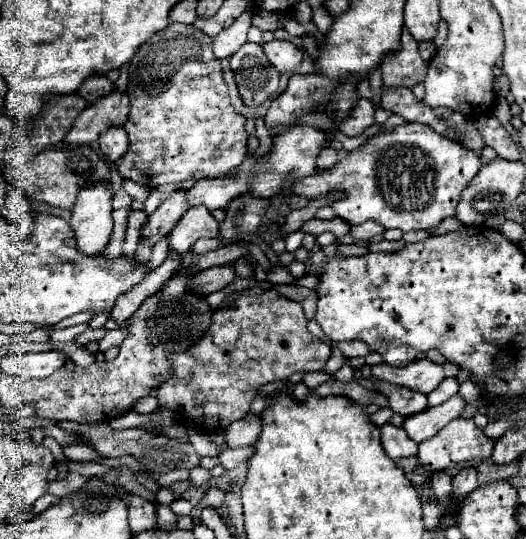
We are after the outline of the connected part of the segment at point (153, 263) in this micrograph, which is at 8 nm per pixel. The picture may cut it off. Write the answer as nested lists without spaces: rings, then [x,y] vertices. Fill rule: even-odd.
[[[168,236],[163,237],[152,249],[152,254],[147,262],[151,271],[158,268],[167,258],[169,253],[168,249]]]

